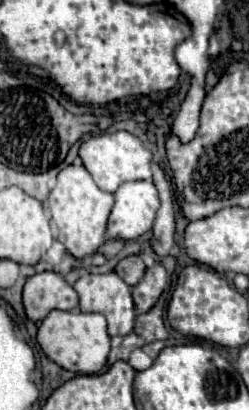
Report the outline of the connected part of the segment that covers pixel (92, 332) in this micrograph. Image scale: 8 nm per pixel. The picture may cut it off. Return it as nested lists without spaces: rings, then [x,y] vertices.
[[[50,311],[40,323],[36,335],[42,351],[62,369],[74,373],[100,373],[106,365],[110,353],[110,335],[106,331],[106,319],[100,313],[80,313],[76,311]]]

